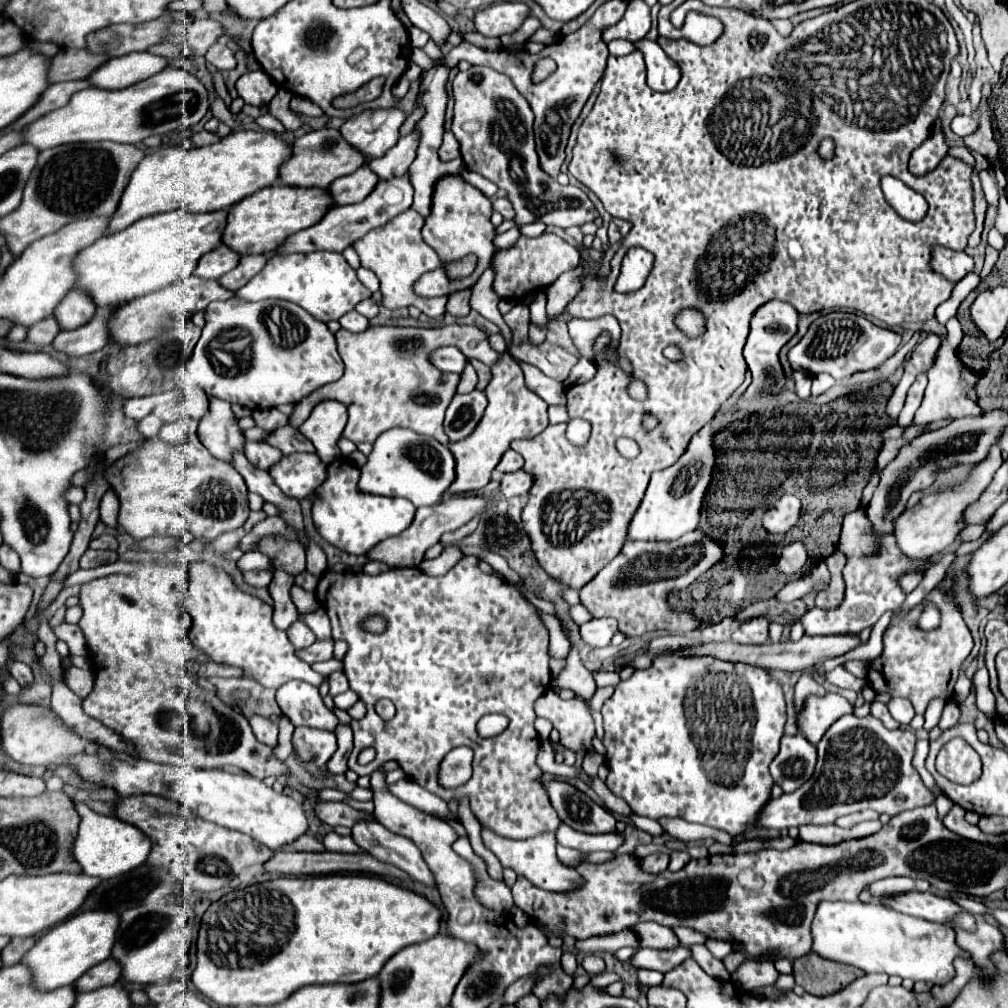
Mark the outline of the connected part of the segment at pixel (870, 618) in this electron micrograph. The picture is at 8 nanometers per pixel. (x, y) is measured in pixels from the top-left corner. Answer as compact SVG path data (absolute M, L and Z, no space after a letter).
M854 510L843 519L842 534L838 550L850 552L844 566L846 584L845 598L842 606L836 610L810 610L804 614L802 626L806 636L830 636L830 634L858 634L860 630L874 626L886 610L898 610L904 602L904 592L899 585L899 577L910 571L926 571L930 558L910 560L896 546L896 540L891 535L876 533L872 522L864 518L864 510Z

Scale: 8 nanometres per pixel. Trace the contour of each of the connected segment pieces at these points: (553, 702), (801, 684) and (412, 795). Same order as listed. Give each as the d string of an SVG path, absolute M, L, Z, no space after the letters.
M606 686L606 688L596 688L594 696L586 702L582 698L572 698L572 700L562 700L552 688L542 694L542 698L538 698L538 702L534 704L534 710L536 710L536 716L542 716L546 720L550 720L554 724L554 728L560 732L560 742L566 744L568 748L574 748L576 752L578 750L586 750L586 752L592 752L592 738L596 736L596 728L594 728L594 718L592 718L592 712L600 712L604 700L608 700L614 692L614 686Z
M817 667L805 670L801 675L796 688L794 688L794 710L796 710L796 716L802 712L802 706L804 706L804 700L808 696L825 696L827 691L822 688L813 676L818 672Z
M398 780L396 784L388 786L390 792L398 798L402 798L404 802L412 804L414 808L422 810L422 812L430 812L430 814L438 814L442 818L448 818L452 822L456 822L456 814L450 812L448 804L444 800L440 800L438 796L430 794L428 790L424 790L422 786L418 786L412 780Z

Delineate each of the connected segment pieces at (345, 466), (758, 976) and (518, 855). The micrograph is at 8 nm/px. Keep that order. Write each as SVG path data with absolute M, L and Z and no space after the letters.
M336 458L328 464L328 478L316 490L316 498L312 504L312 520L318 534L330 542L332 546L350 552L350 554L366 554L378 542L400 534L410 526L414 518L412 502L404 498L382 498L378 494L362 494L358 490L360 468L346 458Z
M748 960L742 963L736 972L731 974L731 980L740 984L742 988L750 990L750 988L762 988L768 984L774 984L778 980L778 970L774 968L774 962L756 962Z
M482 828L482 840L486 844L486 848L490 848L498 860L502 862L502 866L510 866L516 870L516 874L526 876L534 886L550 890L550 892L566 892L572 890L576 884L580 884L580 876L574 868L562 866L558 862L556 856L556 834L554 832L542 832L534 838L526 838L526 840L510 840L510 838L502 838L486 828Z

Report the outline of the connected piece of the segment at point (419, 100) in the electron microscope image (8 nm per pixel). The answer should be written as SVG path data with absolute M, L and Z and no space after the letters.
M436 64L434 68L430 68L424 74L424 80L420 84L420 92L416 96L416 106L424 108L424 116L416 122L414 130L418 130L418 150L416 150L416 158L410 164L410 170L406 174L410 174L410 184L414 186L414 202L412 208L422 214L428 216L430 214L430 204L432 204L432 192L434 192L434 182L438 178L442 178L444 174L458 174L460 170L464 170L465 164L463 159L440 162L438 160L438 148L442 144L442 134L444 134L444 117L446 114L446 102L448 102L448 92L446 92L446 84L448 84L448 68L444 64Z

